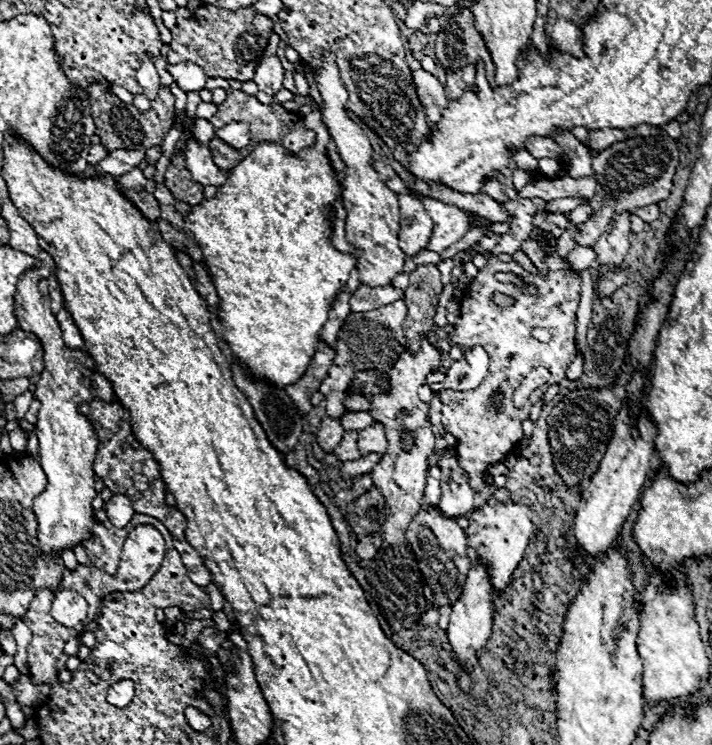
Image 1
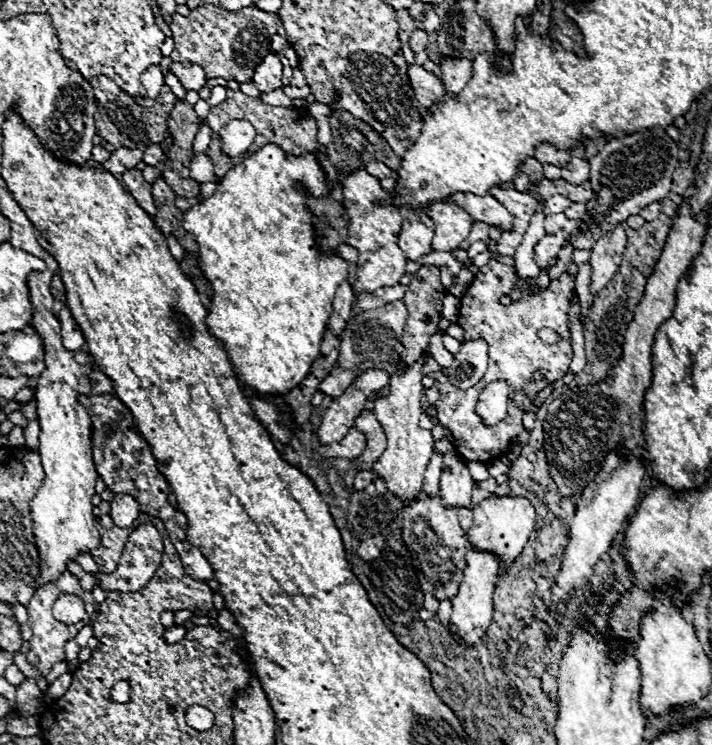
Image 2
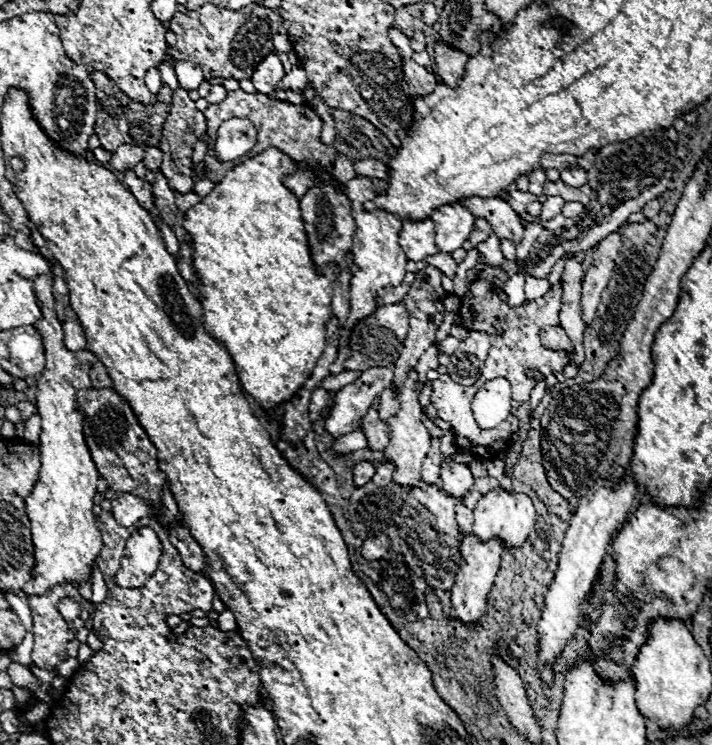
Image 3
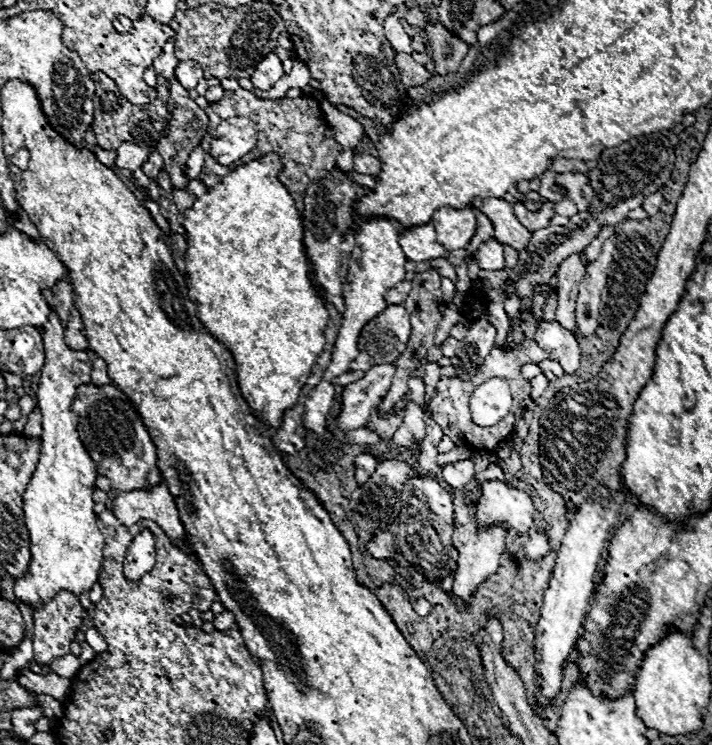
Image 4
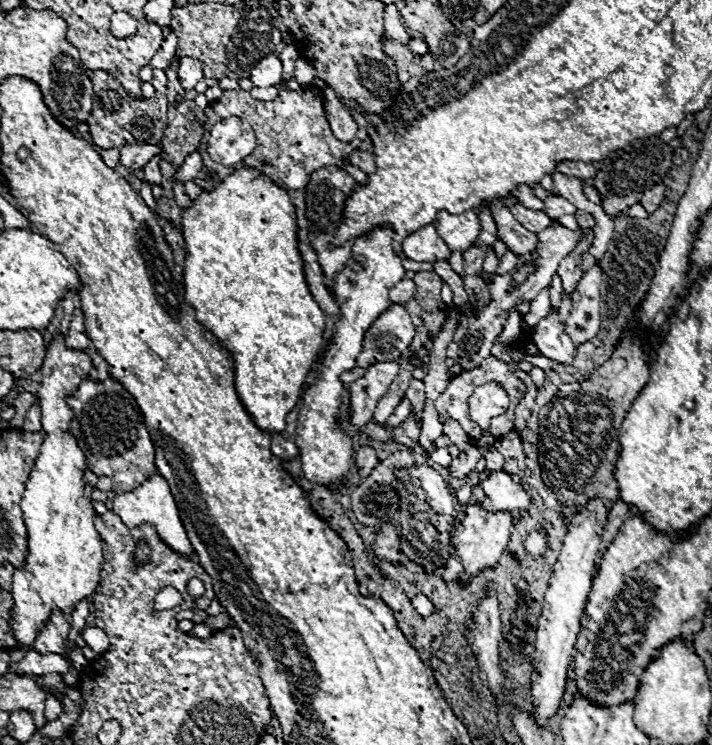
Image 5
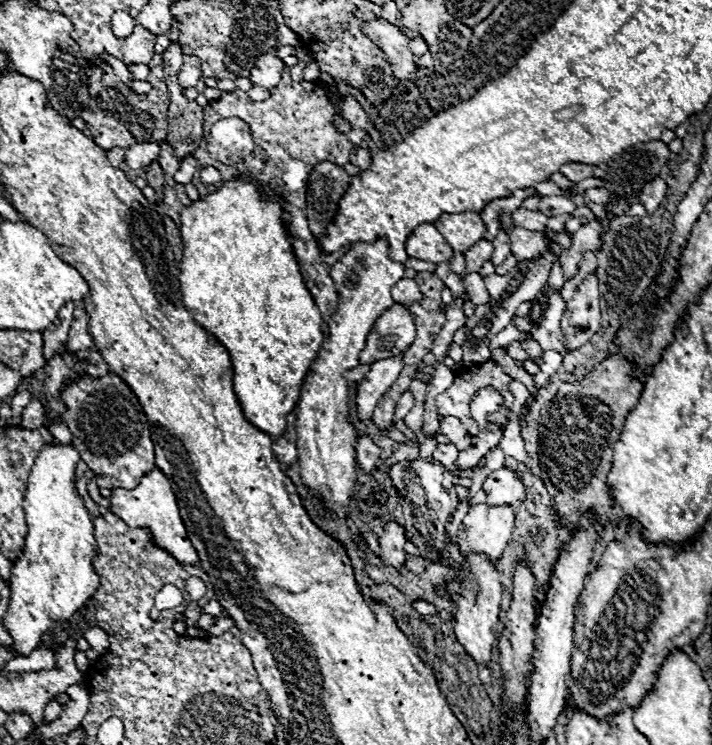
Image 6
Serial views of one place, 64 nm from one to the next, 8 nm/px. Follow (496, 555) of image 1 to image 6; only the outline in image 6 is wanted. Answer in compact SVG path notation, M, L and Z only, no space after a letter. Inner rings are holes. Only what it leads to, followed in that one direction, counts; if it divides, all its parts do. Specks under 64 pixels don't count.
M506 466L490 472L482 484L482 490L486 492L486 502L492 506L522 502L526 496L524 484L520 482L520 478L516 476L516 472L512 472Z

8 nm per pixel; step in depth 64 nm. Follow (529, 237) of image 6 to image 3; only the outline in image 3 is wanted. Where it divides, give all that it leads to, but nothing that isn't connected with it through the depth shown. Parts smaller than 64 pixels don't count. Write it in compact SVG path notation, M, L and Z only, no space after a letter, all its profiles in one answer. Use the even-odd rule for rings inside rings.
M466 198L462 202L464 208L470 208L470 212L474 216L482 216L490 222L490 226L494 228L494 234L498 238L508 238L514 240L514 244L520 244L524 238L524 226L520 224L518 214L512 210L512 206L508 202L504 202L502 198Z

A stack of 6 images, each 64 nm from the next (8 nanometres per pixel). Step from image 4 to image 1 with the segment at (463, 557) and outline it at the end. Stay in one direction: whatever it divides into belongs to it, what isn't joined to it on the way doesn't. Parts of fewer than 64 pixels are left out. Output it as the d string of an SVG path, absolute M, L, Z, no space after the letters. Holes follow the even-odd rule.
M478 558L472 562L472 568L466 574L466 582L462 584L462 596L452 604L450 626L448 626L448 640L458 658L466 664L466 668L474 668L476 652L490 638L492 614L494 614L494 604L492 604L492 584L488 576L488 566Z

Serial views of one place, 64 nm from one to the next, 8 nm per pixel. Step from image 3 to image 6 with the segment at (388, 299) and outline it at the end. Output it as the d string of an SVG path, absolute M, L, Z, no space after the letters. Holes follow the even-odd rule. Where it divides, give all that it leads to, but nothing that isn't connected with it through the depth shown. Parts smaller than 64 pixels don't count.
M402 278L398 280L398 284L392 288L392 298L398 302L398 304L416 304L418 300L422 300L422 292L416 284L414 278Z

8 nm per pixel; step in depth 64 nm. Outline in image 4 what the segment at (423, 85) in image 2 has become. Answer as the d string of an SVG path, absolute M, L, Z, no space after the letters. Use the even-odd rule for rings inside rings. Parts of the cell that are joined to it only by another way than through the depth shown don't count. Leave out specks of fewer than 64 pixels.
M396 52L396 64L400 68L402 82L408 86L422 86L430 78L430 72L406 52Z

